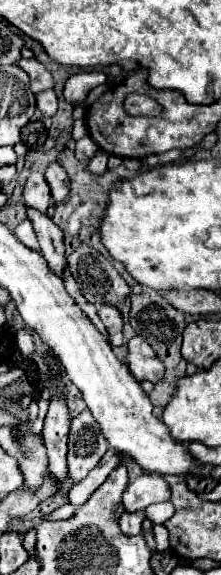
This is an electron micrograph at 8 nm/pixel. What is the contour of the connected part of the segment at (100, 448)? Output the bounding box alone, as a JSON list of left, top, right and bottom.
[69,410,107,480]

